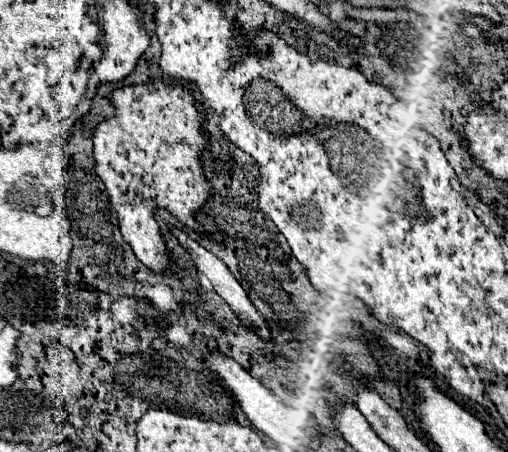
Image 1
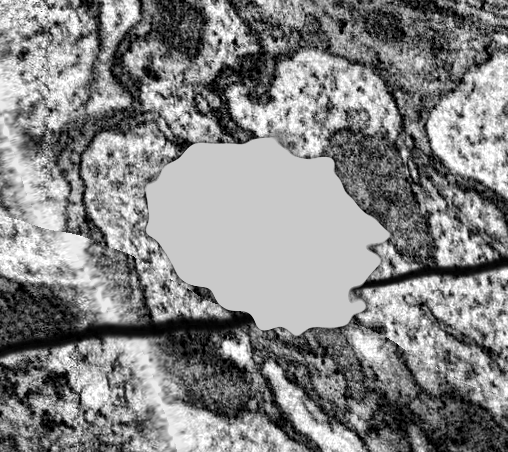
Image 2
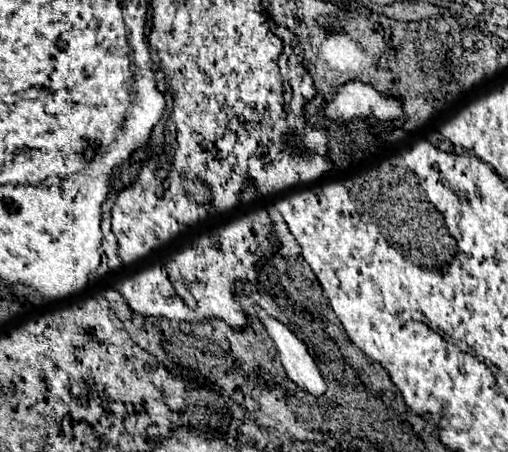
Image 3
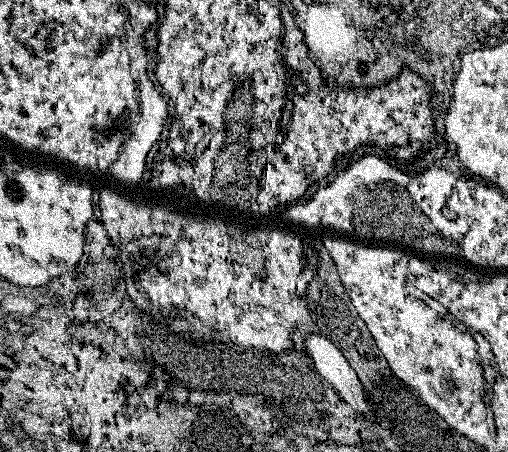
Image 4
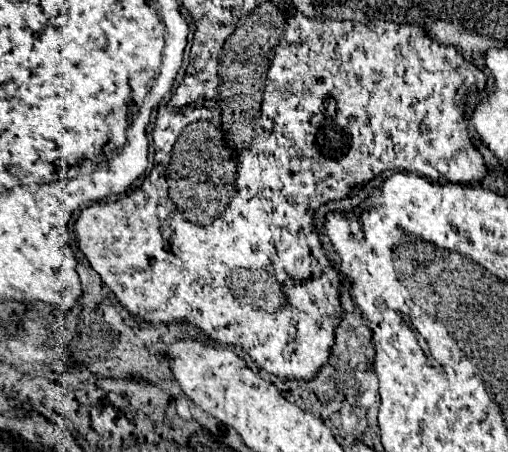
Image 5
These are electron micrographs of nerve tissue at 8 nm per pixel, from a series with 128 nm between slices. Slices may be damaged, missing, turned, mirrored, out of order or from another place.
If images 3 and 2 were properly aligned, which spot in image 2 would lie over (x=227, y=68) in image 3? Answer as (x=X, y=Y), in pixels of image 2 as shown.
(x=207, y=53)

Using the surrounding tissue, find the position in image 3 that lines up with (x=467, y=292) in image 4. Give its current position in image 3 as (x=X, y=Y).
(x=456, y=309)

